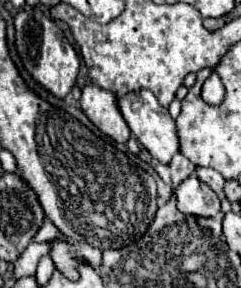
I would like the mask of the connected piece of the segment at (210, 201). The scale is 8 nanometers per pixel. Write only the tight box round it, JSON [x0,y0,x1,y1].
[176,175,220,217]

